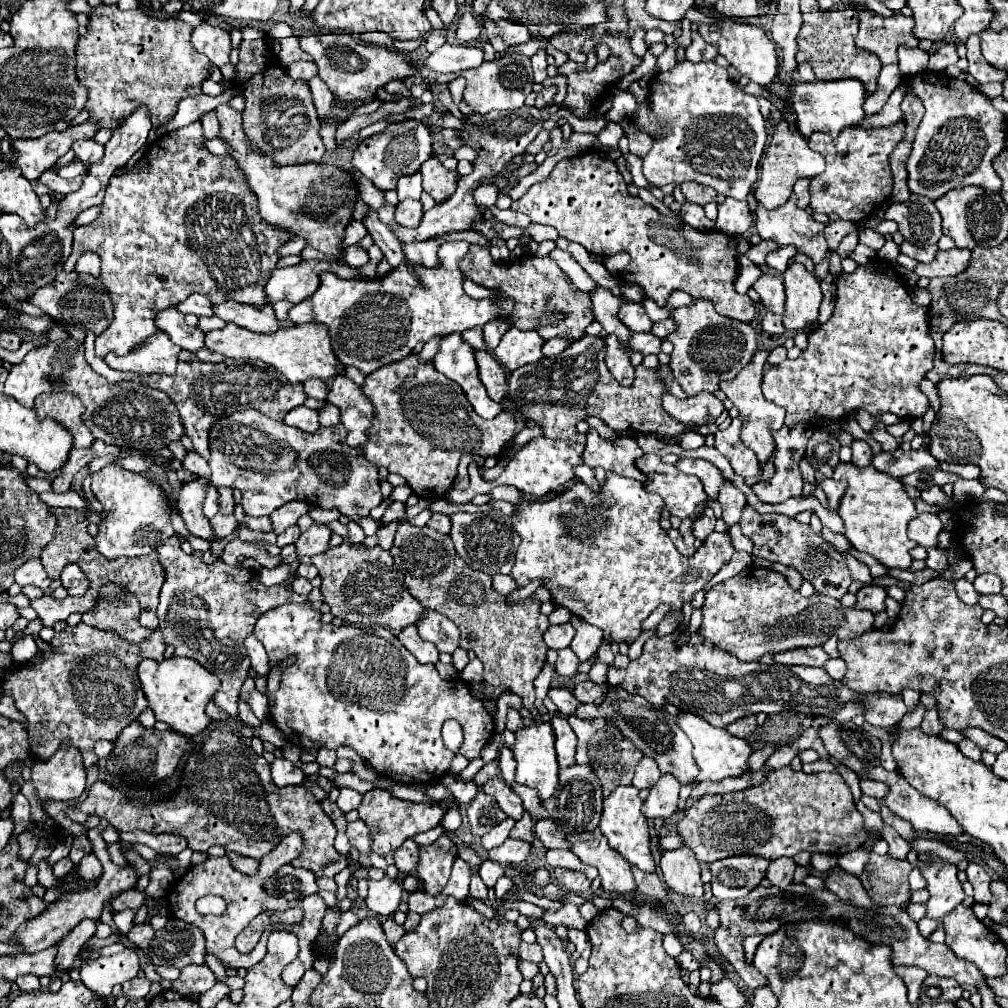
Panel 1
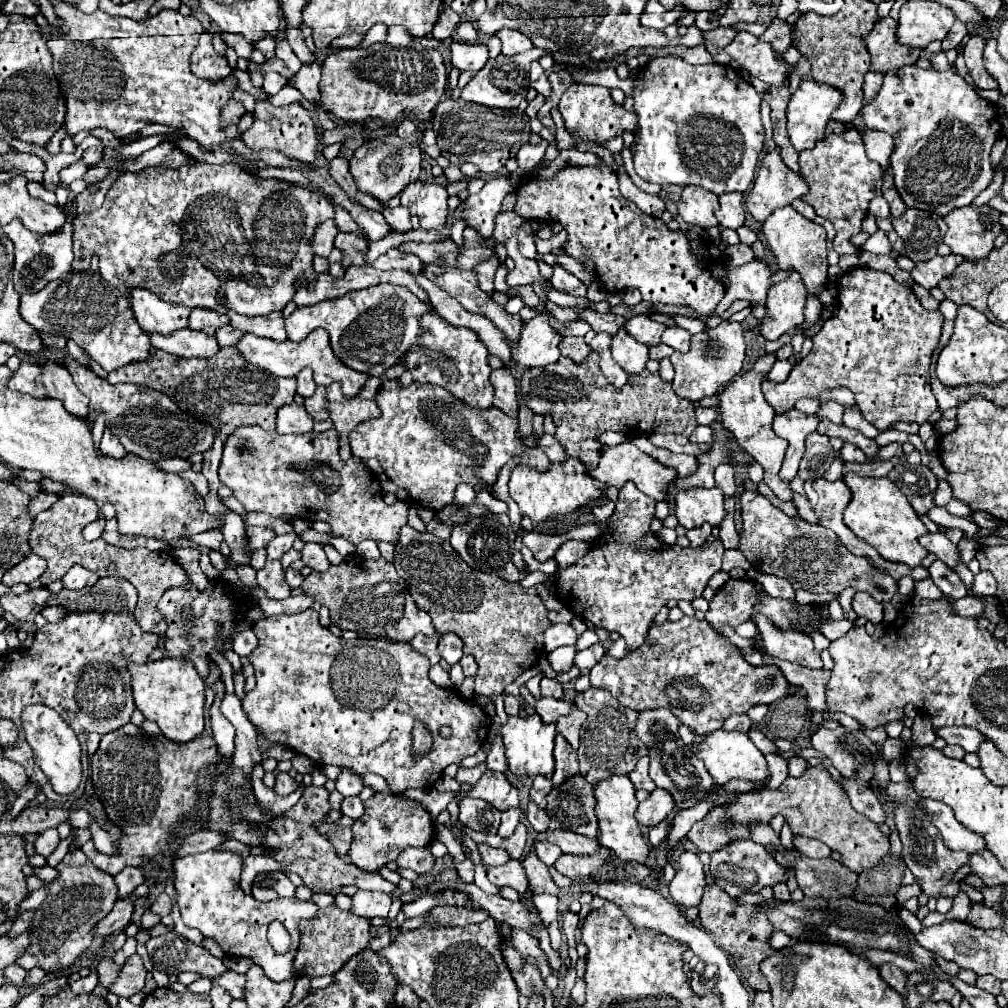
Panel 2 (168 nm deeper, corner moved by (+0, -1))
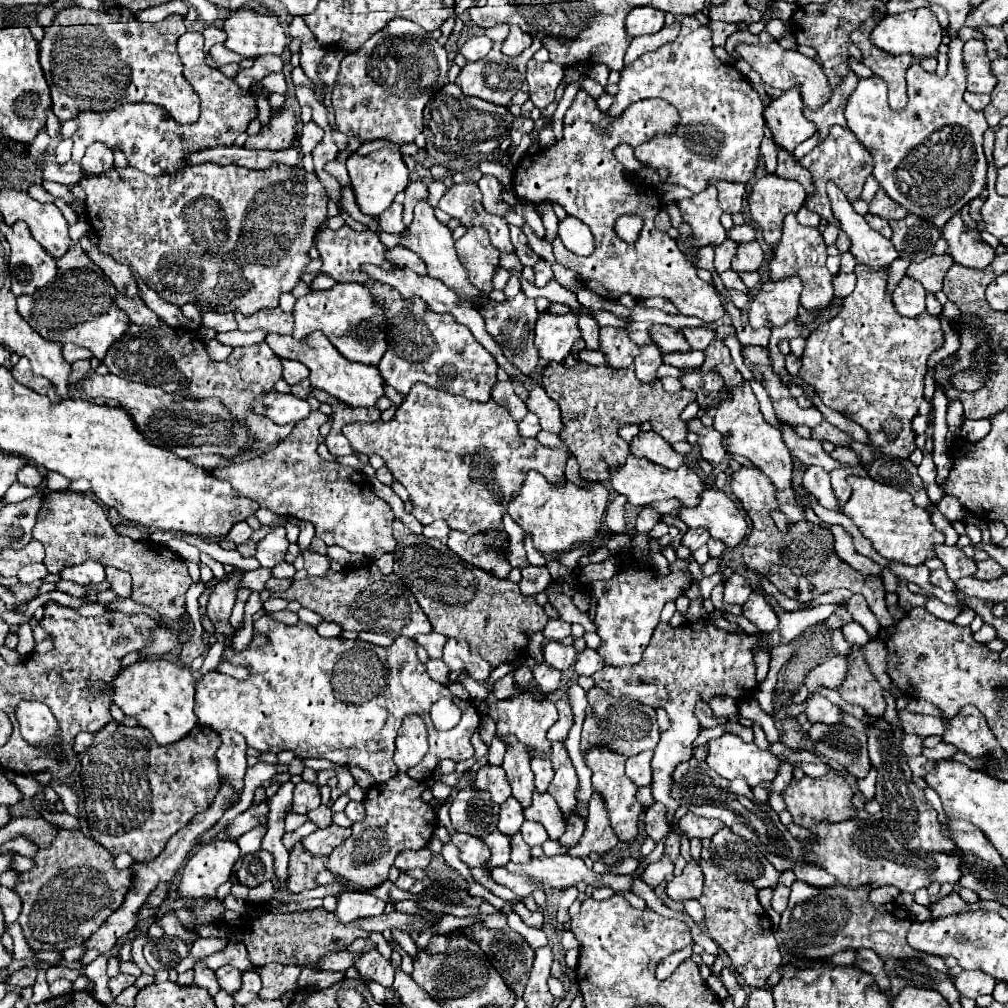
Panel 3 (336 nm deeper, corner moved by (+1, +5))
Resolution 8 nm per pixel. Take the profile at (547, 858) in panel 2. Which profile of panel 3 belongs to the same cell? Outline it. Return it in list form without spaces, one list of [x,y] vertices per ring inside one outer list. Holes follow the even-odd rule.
[[[523,822],[521,826],[521,834],[523,834],[523,840],[529,844],[529,846],[543,846],[545,840],[549,840],[545,828],[537,822]]]

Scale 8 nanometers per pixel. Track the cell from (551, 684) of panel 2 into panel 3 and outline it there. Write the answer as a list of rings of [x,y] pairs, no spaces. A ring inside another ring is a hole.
[[[539,664],[533,668],[533,676],[535,676],[535,682],[539,684],[539,688],[545,692],[545,694],[551,694],[559,688],[559,680],[561,680],[561,672],[547,666],[547,664]]]

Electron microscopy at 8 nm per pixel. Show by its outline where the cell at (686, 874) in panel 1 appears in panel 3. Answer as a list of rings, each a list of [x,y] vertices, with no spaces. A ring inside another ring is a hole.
[[[697,860],[687,862],[683,872],[667,884],[667,894],[675,902],[699,898],[703,894],[703,872]]]

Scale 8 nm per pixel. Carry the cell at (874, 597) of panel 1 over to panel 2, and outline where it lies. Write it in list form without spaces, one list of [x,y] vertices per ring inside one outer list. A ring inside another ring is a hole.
[[[856,592],[854,600],[852,600],[852,608],[858,616],[864,616],[872,624],[882,622],[882,606],[872,596],[868,596],[866,592]]]

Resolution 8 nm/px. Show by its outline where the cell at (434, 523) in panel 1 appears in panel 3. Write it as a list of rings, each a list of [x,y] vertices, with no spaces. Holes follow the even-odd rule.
[[[437,520],[437,522],[433,522],[433,524],[427,524],[425,528],[423,528],[423,534],[427,536],[427,538],[437,538],[437,540],[441,540],[443,544],[447,542],[447,536],[449,536],[449,526],[443,522],[443,520]]]

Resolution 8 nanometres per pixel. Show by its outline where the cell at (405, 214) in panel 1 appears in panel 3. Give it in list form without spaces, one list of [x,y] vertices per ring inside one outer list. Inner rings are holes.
[[[393,202],[393,204],[379,216],[379,218],[381,218],[379,228],[381,228],[383,232],[401,234],[401,232],[405,230],[405,224],[403,224],[403,220],[401,220],[401,212],[403,212],[403,206],[397,204],[397,202]]]

